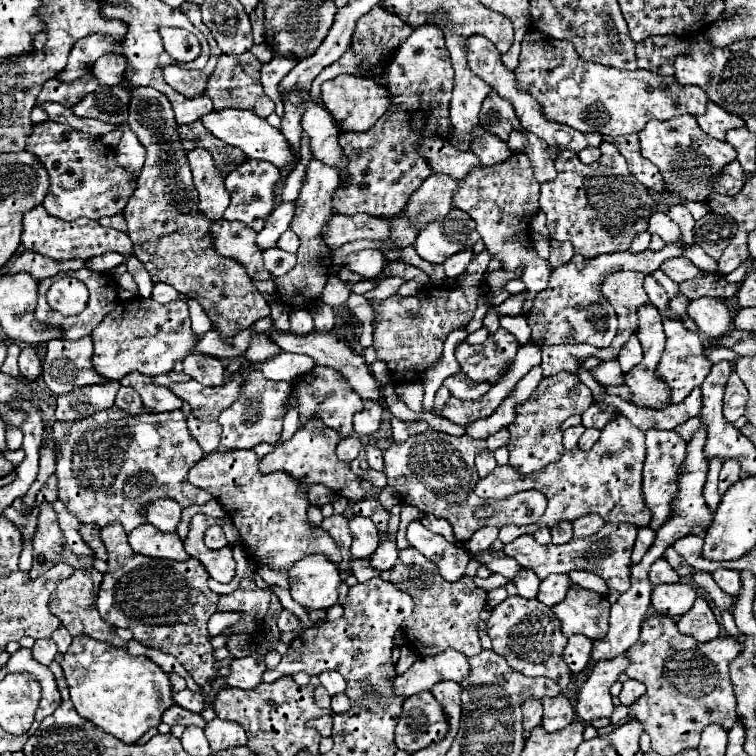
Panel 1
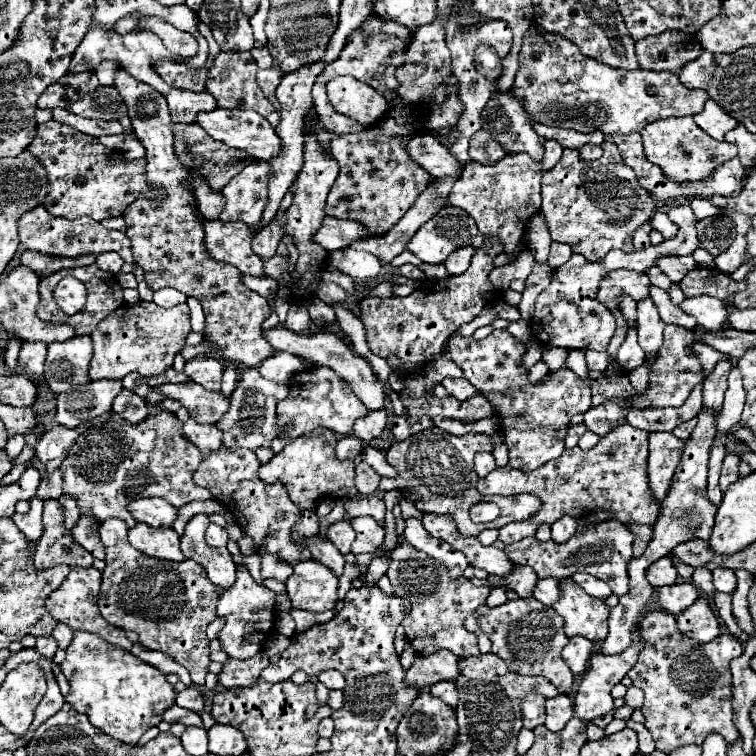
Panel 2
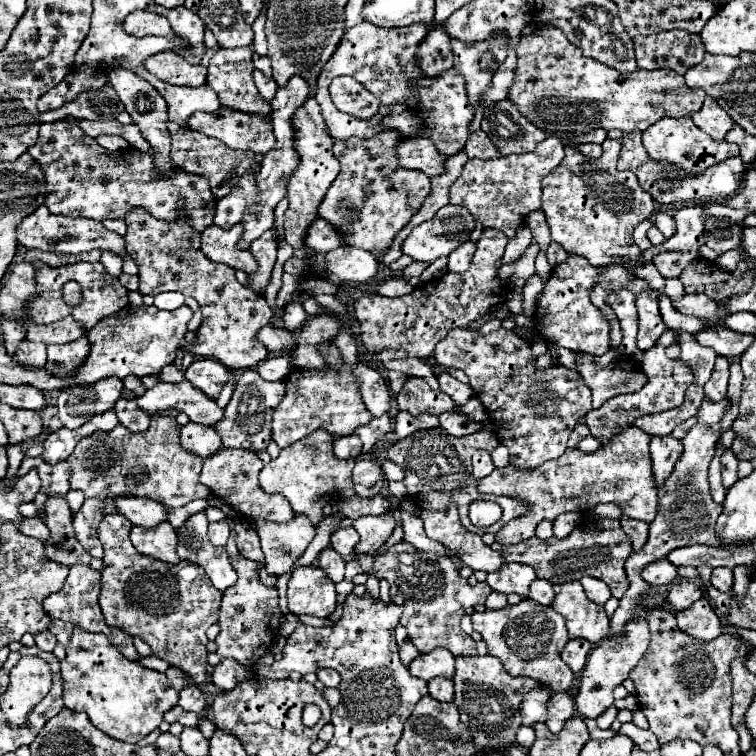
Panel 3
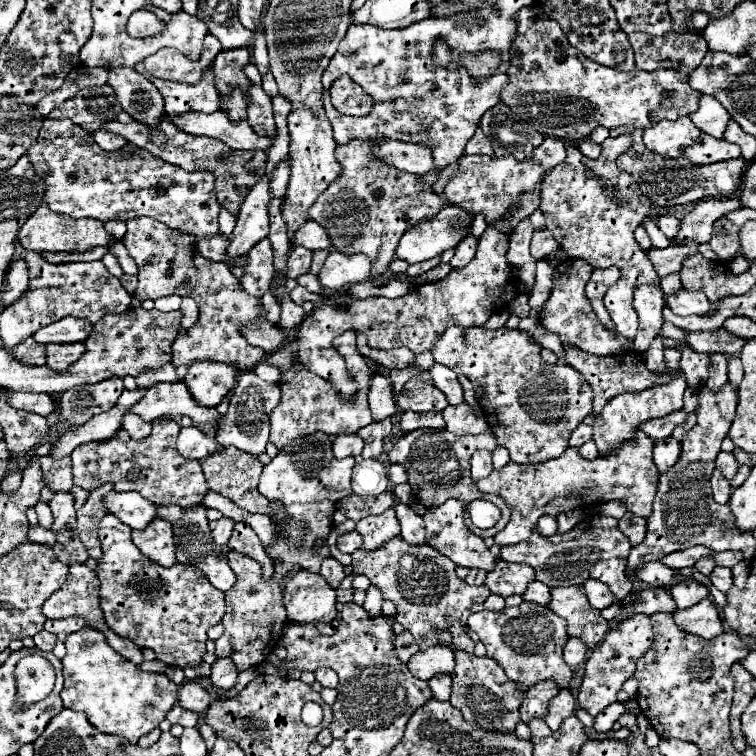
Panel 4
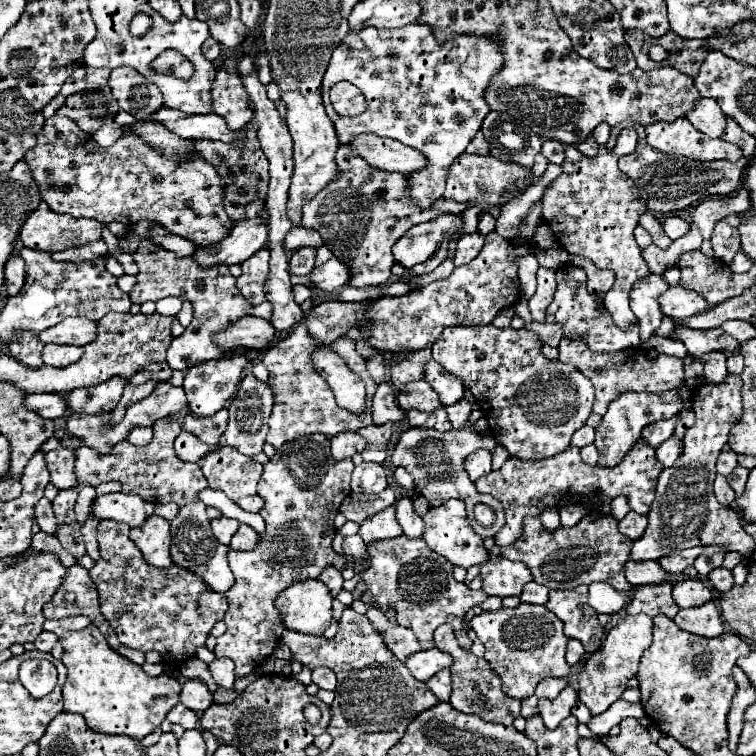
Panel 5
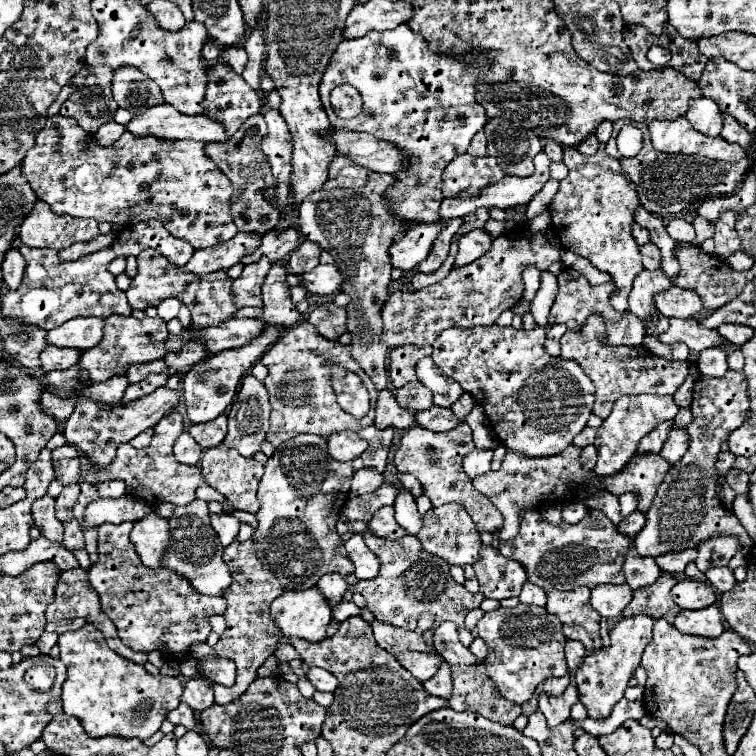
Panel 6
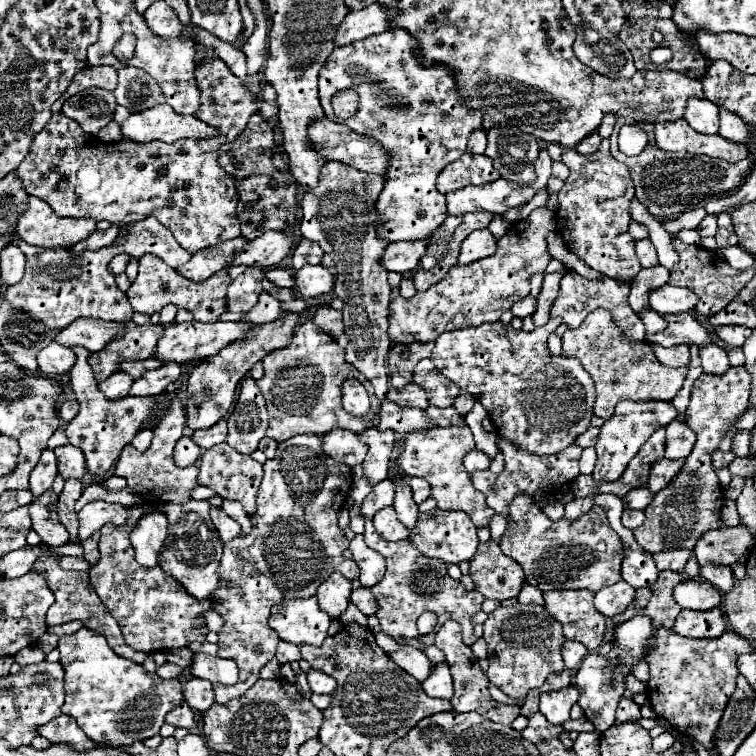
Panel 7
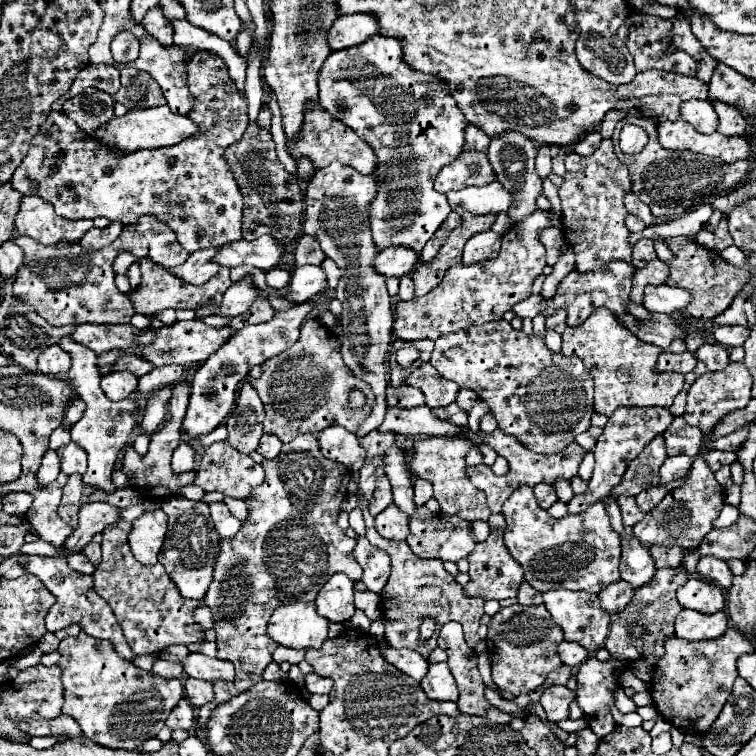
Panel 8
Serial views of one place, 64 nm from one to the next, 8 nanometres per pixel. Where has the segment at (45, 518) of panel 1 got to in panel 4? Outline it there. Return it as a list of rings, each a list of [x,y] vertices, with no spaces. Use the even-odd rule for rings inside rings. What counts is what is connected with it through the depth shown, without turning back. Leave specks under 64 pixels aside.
[[[60,492],[48,504],[50,504],[52,514],[54,514],[52,532],[58,538],[56,546],[52,546],[56,558],[68,566],[76,564],[76,562],[86,562],[88,552],[86,552],[84,544],[80,542],[80,536],[76,530],[74,496],[70,492]]]

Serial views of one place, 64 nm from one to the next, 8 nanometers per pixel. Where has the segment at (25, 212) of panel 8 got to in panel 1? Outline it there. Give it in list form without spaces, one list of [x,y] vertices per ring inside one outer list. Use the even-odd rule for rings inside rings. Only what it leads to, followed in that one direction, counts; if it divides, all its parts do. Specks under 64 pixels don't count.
[[[36,206],[24,214],[22,244],[26,250],[38,252],[38,254],[54,258],[54,260],[72,260],[72,258],[90,260],[90,258],[100,256],[104,252],[118,252],[122,256],[132,254],[132,242],[130,242],[128,234],[114,230],[114,228],[104,228],[90,218],[78,218],[74,222],[62,222],[62,220],[50,216],[44,210],[44,206]]]

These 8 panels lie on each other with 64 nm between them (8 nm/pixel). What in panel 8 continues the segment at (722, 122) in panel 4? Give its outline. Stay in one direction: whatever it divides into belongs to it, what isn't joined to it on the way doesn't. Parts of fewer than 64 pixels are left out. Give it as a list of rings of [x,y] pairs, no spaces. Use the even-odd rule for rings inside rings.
[[[704,100],[684,102],[680,108],[680,116],[682,116],[682,120],[690,122],[700,134],[716,132],[718,118],[716,118],[716,112],[708,100],[706,102]]]

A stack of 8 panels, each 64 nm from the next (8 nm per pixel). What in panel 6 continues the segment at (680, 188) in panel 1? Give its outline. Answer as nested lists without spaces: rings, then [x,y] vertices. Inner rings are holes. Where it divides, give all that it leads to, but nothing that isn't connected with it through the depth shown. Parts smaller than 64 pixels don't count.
[[[686,118],[672,122],[650,122],[652,144],[660,152],[680,152],[680,154],[700,154],[712,160],[738,162],[746,156],[740,144],[730,144],[720,136],[710,138],[696,132]]]

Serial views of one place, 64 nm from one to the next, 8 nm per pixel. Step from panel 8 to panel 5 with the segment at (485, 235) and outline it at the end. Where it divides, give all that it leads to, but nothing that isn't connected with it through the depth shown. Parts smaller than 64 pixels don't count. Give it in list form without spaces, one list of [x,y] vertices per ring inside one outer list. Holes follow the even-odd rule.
[[[478,232],[460,236],[460,240],[458,240],[458,250],[456,250],[456,254],[454,254],[454,264],[456,264],[456,266],[464,266],[464,264],[472,262],[472,260],[478,256],[478,252],[482,250],[482,244],[486,244],[486,240],[484,240],[484,236],[478,234]]]

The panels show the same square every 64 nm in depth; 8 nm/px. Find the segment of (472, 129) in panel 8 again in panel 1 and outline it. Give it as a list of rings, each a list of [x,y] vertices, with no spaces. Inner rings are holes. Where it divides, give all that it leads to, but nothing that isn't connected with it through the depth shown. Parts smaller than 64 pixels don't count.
[[[486,132],[486,136],[482,136],[478,140],[472,140],[470,150],[478,156],[482,166],[500,164],[512,156],[512,150],[500,138],[492,136],[490,132]]]

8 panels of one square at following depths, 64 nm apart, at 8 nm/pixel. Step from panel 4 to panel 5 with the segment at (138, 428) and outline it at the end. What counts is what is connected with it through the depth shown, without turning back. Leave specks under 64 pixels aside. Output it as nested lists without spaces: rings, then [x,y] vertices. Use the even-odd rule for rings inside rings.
[[[134,428],[128,442],[134,446],[146,446],[152,440],[152,428]]]

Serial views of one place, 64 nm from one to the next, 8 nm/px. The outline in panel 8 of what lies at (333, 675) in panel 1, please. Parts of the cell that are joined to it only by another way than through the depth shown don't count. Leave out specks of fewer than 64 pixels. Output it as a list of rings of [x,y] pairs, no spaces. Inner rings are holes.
[[[312,672],[306,676],[306,688],[310,694],[330,694],[332,682],[328,678],[322,678],[322,676]]]

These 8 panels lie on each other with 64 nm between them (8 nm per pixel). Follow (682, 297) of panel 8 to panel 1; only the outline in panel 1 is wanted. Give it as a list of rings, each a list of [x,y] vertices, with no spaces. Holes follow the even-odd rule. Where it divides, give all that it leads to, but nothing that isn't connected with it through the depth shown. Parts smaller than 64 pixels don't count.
[[[716,298],[692,300],[688,304],[686,312],[698,324],[698,330],[708,338],[724,336],[732,324],[732,316],[730,316],[728,306]]]

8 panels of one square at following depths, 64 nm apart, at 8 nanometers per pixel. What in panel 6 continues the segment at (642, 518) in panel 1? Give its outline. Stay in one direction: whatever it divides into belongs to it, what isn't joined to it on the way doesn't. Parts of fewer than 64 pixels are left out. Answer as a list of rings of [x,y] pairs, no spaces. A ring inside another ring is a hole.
[[[568,446],[564,452],[556,456],[546,456],[546,458],[526,458],[516,452],[506,452],[502,468],[498,472],[486,472],[486,476],[476,476],[472,480],[474,488],[488,496],[488,500],[500,510],[504,516],[504,526],[500,530],[500,542],[508,542],[518,534],[520,528],[520,510],[522,508],[540,508],[542,504],[560,504],[560,502],[570,502],[564,500],[574,498],[576,486],[584,482],[586,472],[580,466],[580,448],[578,446]],[[658,454],[634,456],[626,468],[614,476],[606,476],[604,486],[608,492],[620,496],[624,492],[638,494],[638,510],[646,512],[656,496],[658,484],[662,484],[664,474],[670,472],[672,464],[662,460]]]

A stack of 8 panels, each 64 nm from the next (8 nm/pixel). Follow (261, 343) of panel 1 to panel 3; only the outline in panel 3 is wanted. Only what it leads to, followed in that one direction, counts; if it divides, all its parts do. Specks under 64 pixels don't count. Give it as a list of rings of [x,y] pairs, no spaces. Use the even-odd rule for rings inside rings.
[[[114,68],[108,72],[108,80],[112,84],[112,88],[116,90],[118,98],[122,100],[126,112],[132,116],[134,124],[138,124],[142,136],[150,142],[150,146],[154,148],[154,160],[158,164],[158,168],[168,174],[172,168],[170,168],[170,134],[166,130],[166,122],[168,122],[168,112],[166,112],[166,102],[162,100],[162,96],[158,94],[158,90],[148,84],[144,78],[140,78],[138,74],[134,74],[132,70],[126,70],[126,68]],[[136,208],[126,216],[126,224],[128,224],[128,232],[124,236],[126,240],[126,252],[136,260],[138,264],[138,278],[140,278],[140,294],[162,294],[162,292],[182,292],[184,296],[192,296],[200,308],[202,308],[202,324],[196,330],[196,340],[194,342],[186,342],[182,340],[182,344],[178,344],[178,348],[182,352],[190,352],[194,356],[200,358],[214,358],[218,362],[222,362],[224,366],[232,368],[232,370],[242,370],[242,368],[254,368],[258,366],[262,360],[268,358],[268,350],[256,340],[256,332],[266,326],[272,320],[272,310],[268,306],[268,302],[264,300],[262,294],[256,294],[252,290],[248,290],[246,286],[242,286],[236,276],[234,276],[234,268],[226,266],[226,264],[218,264],[208,260],[202,250],[200,250],[200,234],[194,232],[194,228],[190,228],[188,220],[180,220],[178,222],[164,222],[164,220],[156,220],[152,218],[144,208]]]

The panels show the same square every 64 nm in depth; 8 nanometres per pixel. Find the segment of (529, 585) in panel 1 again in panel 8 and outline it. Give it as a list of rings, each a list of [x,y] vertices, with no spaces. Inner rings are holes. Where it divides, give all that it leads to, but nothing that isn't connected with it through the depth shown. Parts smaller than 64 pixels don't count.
[[[492,530],[488,540],[474,546],[474,552],[468,556],[470,562],[470,582],[464,586],[464,594],[470,598],[482,598],[482,600],[504,600],[504,598],[516,598],[518,586],[524,580],[522,568],[516,564],[516,560],[510,556],[506,544],[504,544],[504,530]]]

